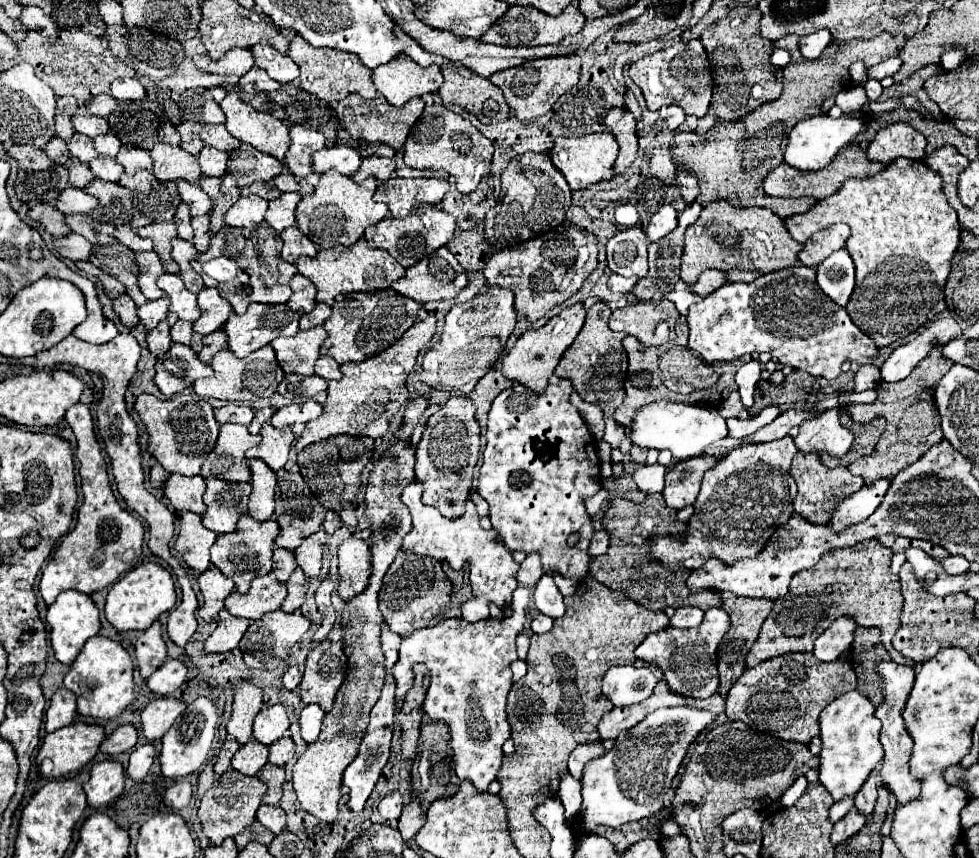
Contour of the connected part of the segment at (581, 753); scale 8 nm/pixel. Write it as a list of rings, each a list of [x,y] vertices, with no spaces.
[[[589,743],[589,745],[579,745],[573,749],[571,757],[569,757],[569,773],[575,777],[575,779],[581,779],[583,777],[583,769],[589,761],[597,759],[597,757],[603,757],[605,755],[605,749],[601,743]]]

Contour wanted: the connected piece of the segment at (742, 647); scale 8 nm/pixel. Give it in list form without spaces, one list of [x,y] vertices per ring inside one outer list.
[[[719,593],[719,597],[723,599],[723,609],[729,613],[731,617],[731,629],[727,631],[727,635],[723,637],[721,645],[719,645],[719,657],[717,657],[717,669],[719,669],[719,677],[721,677],[721,685],[717,689],[719,695],[727,695],[733,681],[737,681],[743,671],[745,671],[745,657],[751,649],[751,645],[755,643],[763,621],[767,619],[767,615],[771,613],[773,603],[767,599],[749,599],[749,597],[737,597],[733,593]]]

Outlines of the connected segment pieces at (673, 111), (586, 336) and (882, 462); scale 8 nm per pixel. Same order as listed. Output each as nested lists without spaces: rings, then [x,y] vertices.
[[[669,105],[667,107],[667,127],[671,129],[671,131],[677,131],[677,127],[685,121],[685,113],[679,109],[679,107],[675,107],[675,105]]]
[[[595,303],[591,309],[587,309],[587,319],[585,319],[585,325],[583,329],[579,331],[579,337],[573,341],[571,349],[567,349],[567,353],[563,353],[557,369],[555,369],[555,375],[557,377],[565,377],[573,383],[573,389],[581,395],[583,401],[587,403],[593,403],[593,405],[599,405],[605,413],[605,417],[613,417],[615,415],[615,409],[619,405],[623,405],[625,401],[625,389],[623,389],[623,383],[625,383],[625,377],[627,377],[627,353],[621,345],[621,339],[625,337],[623,333],[615,333],[609,329],[607,321],[609,321],[609,315],[611,315],[611,309],[607,307],[607,303]]]
[[[933,349],[907,379],[895,381],[895,383],[881,381],[877,387],[877,399],[873,403],[869,403],[869,405],[851,403],[851,407],[849,407],[851,417],[859,423],[867,423],[879,415],[883,415],[887,419],[887,429],[881,435],[879,443],[875,445],[875,451],[869,457],[863,457],[847,467],[851,473],[861,475],[865,485],[875,483],[877,479],[895,477],[901,469],[905,469],[911,463],[915,463],[917,459],[921,459],[935,443],[939,443],[943,439],[941,425],[939,425],[939,413],[937,413],[935,397],[931,395],[931,391],[933,391],[933,385],[937,385],[939,379],[943,379],[943,375],[953,365],[955,363],[949,361],[947,357],[943,357],[939,349]]]

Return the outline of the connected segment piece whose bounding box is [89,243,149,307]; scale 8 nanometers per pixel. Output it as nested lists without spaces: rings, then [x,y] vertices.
[[[121,243],[95,245],[89,261],[95,263],[105,273],[111,273],[123,285],[127,285],[127,295],[133,297],[133,301],[139,307],[149,301],[139,289],[139,283],[137,283],[139,281],[139,267],[135,261],[135,253],[129,247],[125,247]]]

